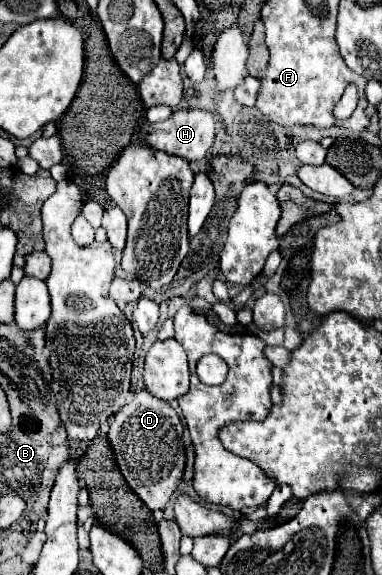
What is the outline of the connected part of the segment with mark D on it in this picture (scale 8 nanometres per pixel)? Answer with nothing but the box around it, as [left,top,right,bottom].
[107,390,185,510]

